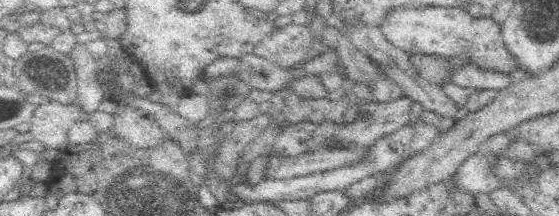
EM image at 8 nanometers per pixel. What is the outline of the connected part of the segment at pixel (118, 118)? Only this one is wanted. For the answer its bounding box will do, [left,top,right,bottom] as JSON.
[114,106,168,147]

